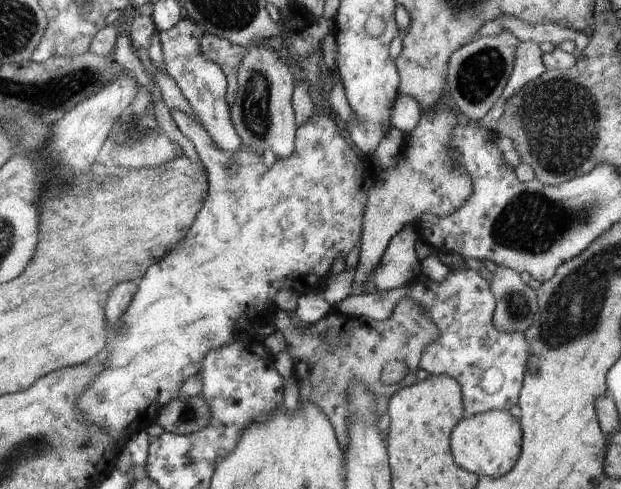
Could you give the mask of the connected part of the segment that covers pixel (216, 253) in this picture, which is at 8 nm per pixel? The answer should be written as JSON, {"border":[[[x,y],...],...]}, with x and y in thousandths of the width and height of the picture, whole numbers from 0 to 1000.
{"border":[[[282,223],[274,225],[274,231],[283,260],[312,294],[312,305],[324,325],[324,335],[333,350],[337,393],[300,485],[288,493],[279,511],[274,511],[264,526],[245,540],[227,571],[219,577],[221,593],[213,620],[195,650],[195,673],[180,675],[179,667],[172,665],[172,679],[176,681],[172,710],[167,726],[163,728],[164,736],[169,738],[169,757],[147,781],[137,802],[130,806],[130,812],[124,816],[124,834],[137,853],[137,859],[143,867],[155,867],[158,875],[164,875],[179,896],[190,896],[201,883],[213,888],[219,881],[235,879],[245,865],[251,865],[256,836],[285,816],[290,808],[290,791],[300,783],[301,775],[312,771],[324,757],[324,740],[330,736],[332,724],[362,708],[377,693],[380,665],[390,650],[396,650],[409,667],[422,661],[425,665],[428,661],[441,663],[440,648],[448,632],[441,609],[451,591],[467,591],[472,601],[488,603],[498,595],[506,595],[509,585],[522,581],[525,569],[531,562],[531,550],[538,542],[541,526],[551,524],[557,530],[560,517],[570,513],[570,505],[580,497],[581,444],[591,417],[593,393],[601,382],[605,362],[609,362],[607,346],[596,329],[596,317],[583,317],[580,309],[570,309],[557,292],[544,270],[546,249],[536,235],[531,243],[525,235],[502,233],[502,239],[498,239],[490,256],[478,260],[475,303],[470,317],[461,325],[446,325],[438,342],[430,342],[419,315],[393,301],[386,303],[378,315],[369,315],[354,305],[325,256],[309,245],[303,233]]]}

